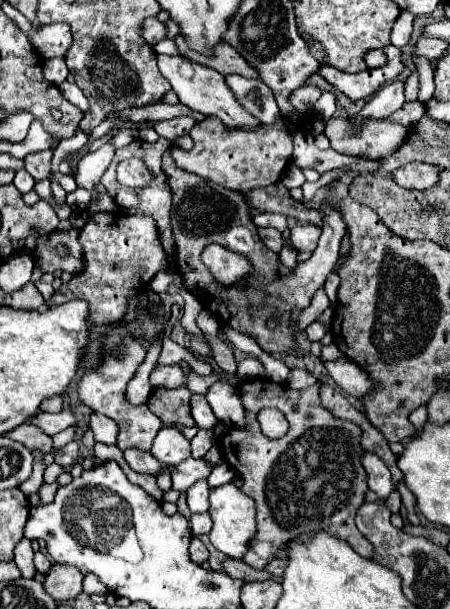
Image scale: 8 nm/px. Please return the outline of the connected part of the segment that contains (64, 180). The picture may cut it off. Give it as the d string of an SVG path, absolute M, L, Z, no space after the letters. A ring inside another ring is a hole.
M60 172L56 174L56 178L55 178L55 174L54 175L50 174L49 180L51 182L55 182L56 180L56 182L58 182L67 193L73 192L77 189L77 184L74 178L72 176L64 175Z

